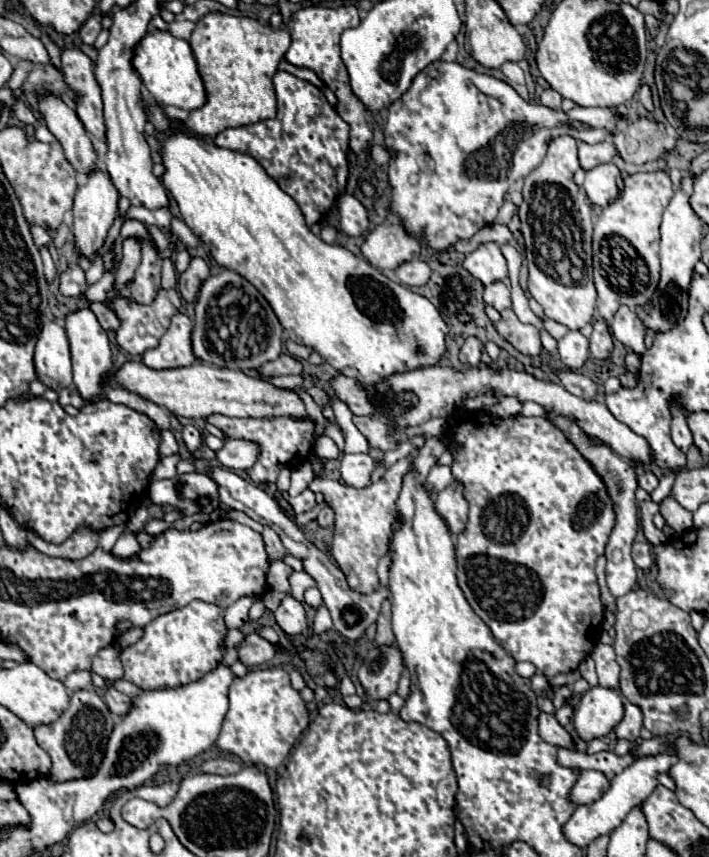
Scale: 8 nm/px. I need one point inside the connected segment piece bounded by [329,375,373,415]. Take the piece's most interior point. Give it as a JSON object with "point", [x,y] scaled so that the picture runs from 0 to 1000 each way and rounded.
{"point":[492,457]}

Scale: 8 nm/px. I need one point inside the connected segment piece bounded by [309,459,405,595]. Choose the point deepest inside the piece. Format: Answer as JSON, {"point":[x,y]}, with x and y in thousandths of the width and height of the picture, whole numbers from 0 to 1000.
{"point":[512,603]}

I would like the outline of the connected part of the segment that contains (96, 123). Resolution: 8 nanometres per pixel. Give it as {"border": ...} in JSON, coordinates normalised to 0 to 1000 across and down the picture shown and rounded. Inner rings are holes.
{"border":[[[92,57],[86,64],[86,83],[97,102],[111,111],[109,134],[117,148],[140,165],[148,165],[148,139],[142,123],[142,106],[134,95],[131,71],[114,57]]]}

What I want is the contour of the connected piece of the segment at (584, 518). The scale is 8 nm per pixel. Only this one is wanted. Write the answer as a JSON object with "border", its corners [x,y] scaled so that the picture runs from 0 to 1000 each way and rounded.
{"border":[[[647,480],[645,484],[647,487],[642,487],[636,496],[636,512],[645,519],[642,540],[636,543],[636,547],[639,547],[642,561],[650,561],[656,566],[656,582],[661,585],[659,615],[645,624],[647,685],[656,692],[664,711],[690,729],[701,750],[709,757],[715,757],[726,767],[726,771],[749,771],[757,778],[757,785],[766,785],[774,792],[780,792],[786,785],[814,781],[817,774],[828,767],[828,760],[836,760],[836,755],[842,753],[845,739],[848,739],[848,725],[850,725],[850,704],[845,697],[839,655],[853,643],[859,624],[867,615],[867,592],[856,575],[856,568],[850,559],[839,552],[834,540],[800,512],[800,508],[783,496],[777,496],[772,489],[738,487],[738,484],[707,489],[707,487],[690,487],[684,482],[653,482],[653,480]]]}

